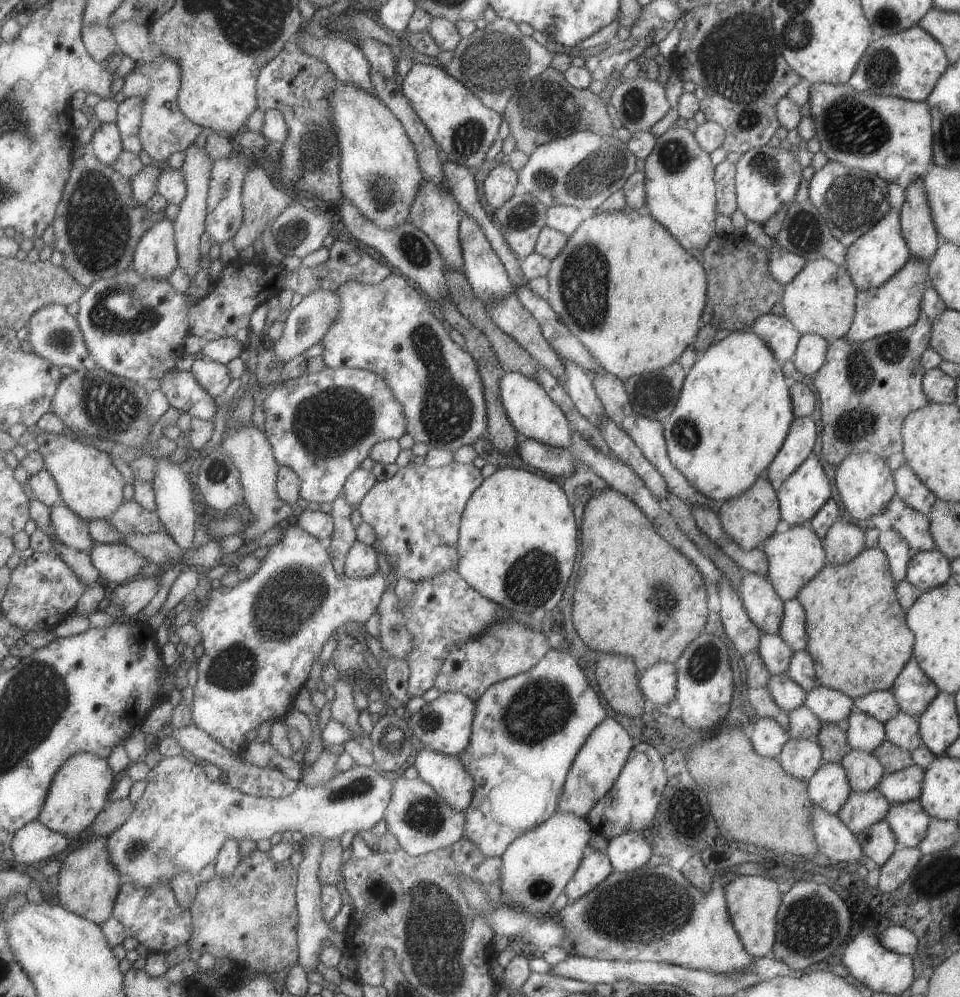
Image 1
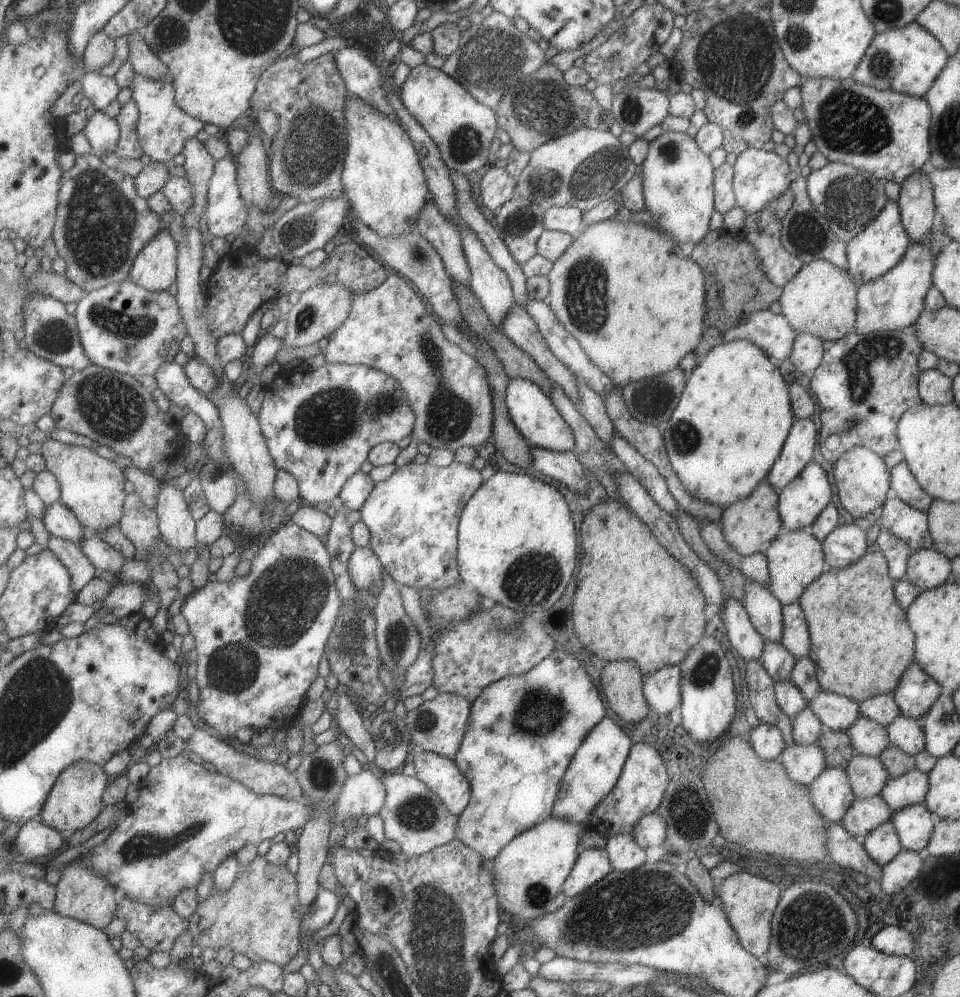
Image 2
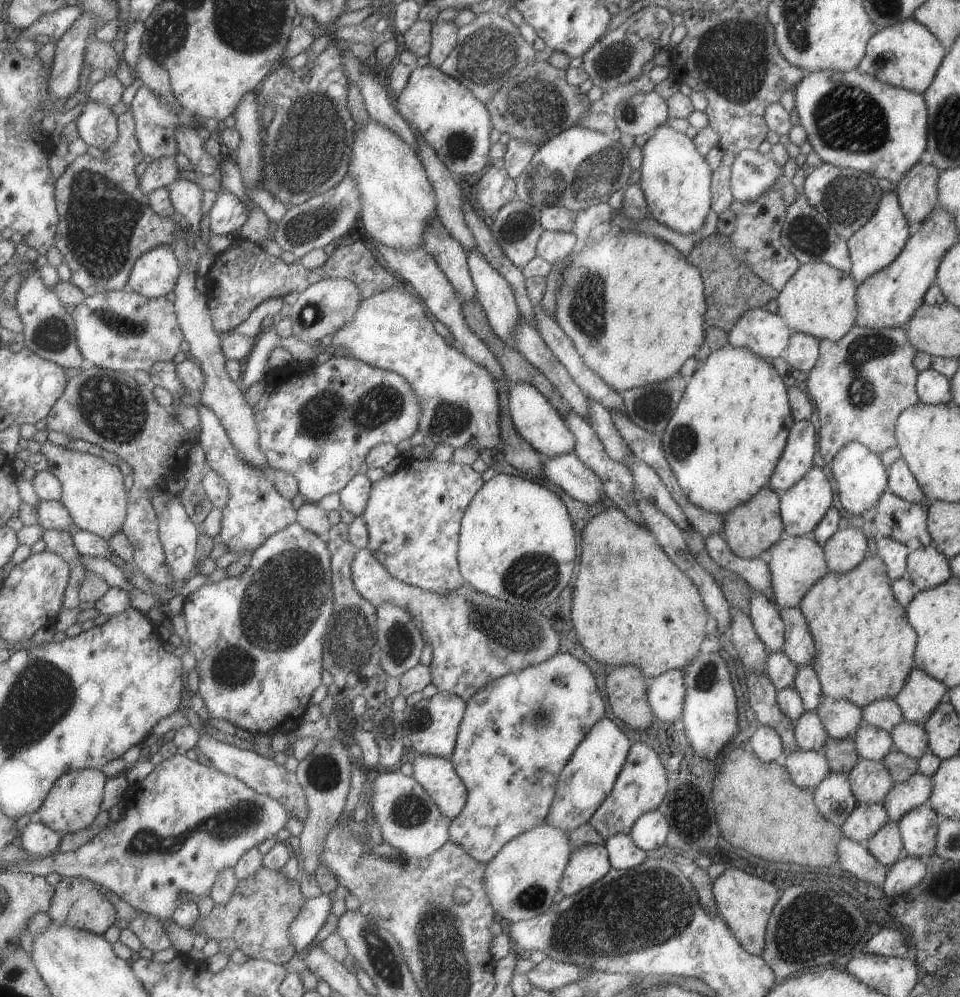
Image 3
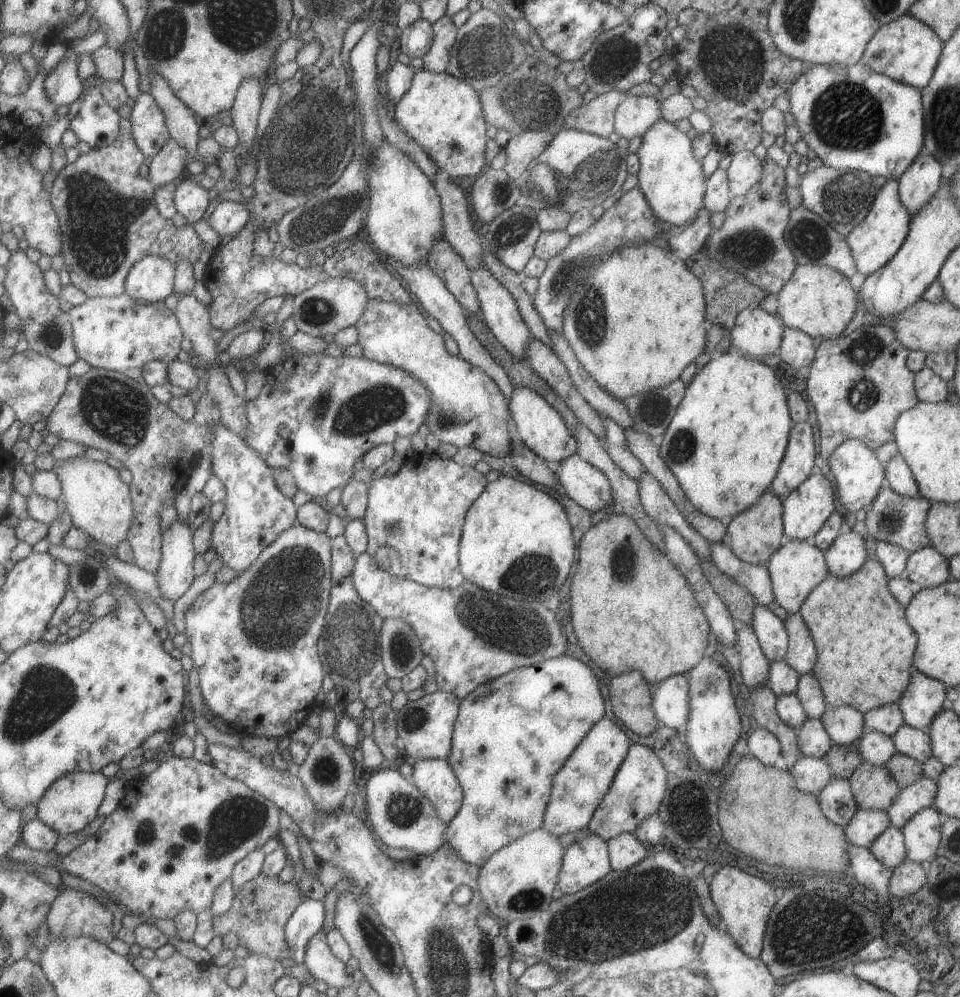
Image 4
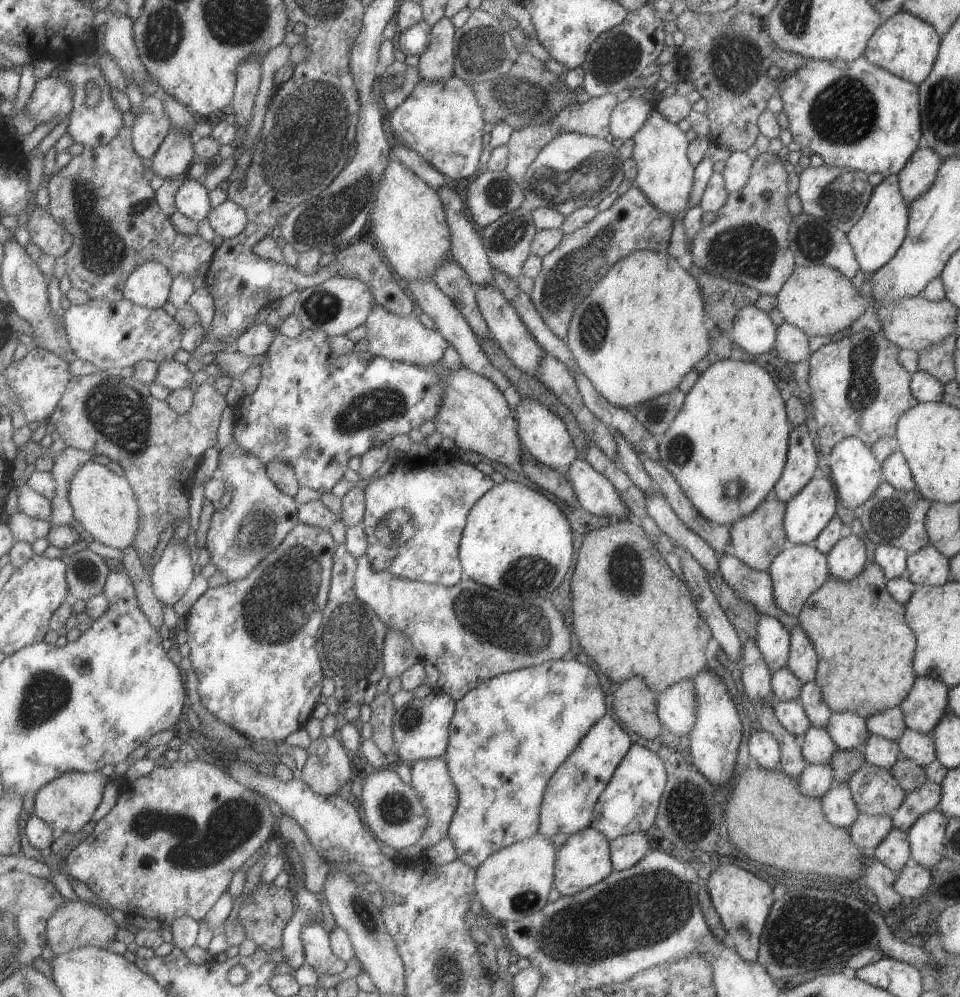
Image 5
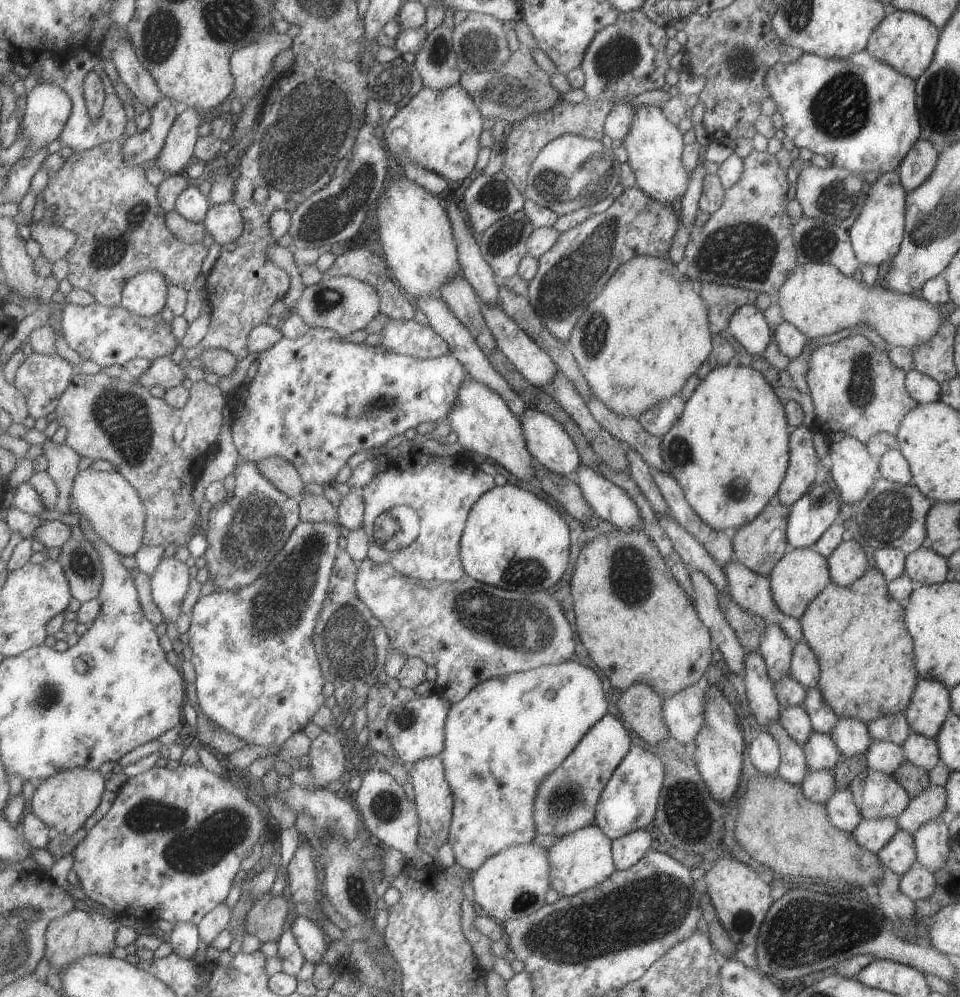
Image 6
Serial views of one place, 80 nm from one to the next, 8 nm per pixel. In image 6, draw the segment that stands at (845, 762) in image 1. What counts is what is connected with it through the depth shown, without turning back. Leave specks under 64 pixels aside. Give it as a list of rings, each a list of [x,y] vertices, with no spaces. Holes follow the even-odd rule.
[[[869,768],[856,774],[848,789],[863,819],[896,819],[910,799],[893,776]]]

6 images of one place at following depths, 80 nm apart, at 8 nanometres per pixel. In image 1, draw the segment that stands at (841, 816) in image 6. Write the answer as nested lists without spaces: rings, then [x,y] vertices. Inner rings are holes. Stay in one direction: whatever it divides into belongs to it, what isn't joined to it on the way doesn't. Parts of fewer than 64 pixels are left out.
[[[825,763],[806,782],[809,800],[830,815],[836,815],[847,800],[850,786],[839,763]]]

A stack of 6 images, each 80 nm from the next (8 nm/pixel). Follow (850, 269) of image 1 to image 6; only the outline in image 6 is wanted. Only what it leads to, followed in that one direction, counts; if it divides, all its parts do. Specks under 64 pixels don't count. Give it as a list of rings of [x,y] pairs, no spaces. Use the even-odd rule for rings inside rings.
[[[897,170],[878,175],[865,196],[857,220],[851,224],[847,234],[858,264],[879,266],[890,262],[899,250],[905,230],[905,195]]]

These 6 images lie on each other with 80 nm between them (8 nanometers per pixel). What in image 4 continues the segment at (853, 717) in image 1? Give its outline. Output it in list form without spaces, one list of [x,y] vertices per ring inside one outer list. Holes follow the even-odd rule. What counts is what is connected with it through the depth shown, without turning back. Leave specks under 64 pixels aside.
[[[867,728],[863,729],[857,746],[863,761],[872,765],[884,766],[887,760],[896,753],[892,737]]]

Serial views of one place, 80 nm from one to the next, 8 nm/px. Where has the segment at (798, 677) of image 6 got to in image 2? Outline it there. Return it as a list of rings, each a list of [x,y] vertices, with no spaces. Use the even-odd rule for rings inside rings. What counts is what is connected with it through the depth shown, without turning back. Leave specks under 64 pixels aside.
[[[798,603],[783,605],[781,612],[783,628],[780,643],[795,660],[809,658],[811,641],[801,607]]]

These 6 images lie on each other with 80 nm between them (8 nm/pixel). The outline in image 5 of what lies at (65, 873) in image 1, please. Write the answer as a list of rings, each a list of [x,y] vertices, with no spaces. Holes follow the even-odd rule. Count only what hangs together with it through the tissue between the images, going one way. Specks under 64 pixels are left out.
[[[66,901],[48,922],[48,945],[54,955],[61,955],[79,947],[96,946],[111,950],[117,940],[117,930],[121,927],[113,920],[113,916],[105,914],[103,910],[93,908],[87,901]]]

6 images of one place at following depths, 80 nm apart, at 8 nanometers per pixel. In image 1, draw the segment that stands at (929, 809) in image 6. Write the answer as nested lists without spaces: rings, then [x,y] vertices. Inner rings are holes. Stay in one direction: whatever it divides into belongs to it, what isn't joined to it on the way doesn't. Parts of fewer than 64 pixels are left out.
[[[913,764],[894,773],[884,773],[876,789],[888,800],[889,806],[919,800],[924,771]]]

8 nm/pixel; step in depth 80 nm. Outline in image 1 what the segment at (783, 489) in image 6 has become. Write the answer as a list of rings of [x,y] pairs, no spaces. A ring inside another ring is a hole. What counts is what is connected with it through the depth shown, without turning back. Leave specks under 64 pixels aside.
[[[810,416],[794,417],[782,445],[764,473],[775,490],[811,454],[815,440],[817,430]]]

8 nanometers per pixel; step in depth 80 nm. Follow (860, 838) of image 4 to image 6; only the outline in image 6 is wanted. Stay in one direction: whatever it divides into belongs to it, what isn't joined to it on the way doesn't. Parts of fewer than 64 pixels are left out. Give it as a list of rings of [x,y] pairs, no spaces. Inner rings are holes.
[[[892,818],[861,819],[851,834],[857,844],[866,851],[876,854],[899,830]]]

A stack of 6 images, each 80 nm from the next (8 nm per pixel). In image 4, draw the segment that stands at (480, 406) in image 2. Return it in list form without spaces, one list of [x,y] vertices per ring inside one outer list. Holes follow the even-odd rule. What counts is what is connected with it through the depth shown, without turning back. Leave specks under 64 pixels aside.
[[[379,299],[369,300],[366,309],[359,317],[355,327],[358,331],[357,342],[363,348],[363,357],[369,360],[393,365],[417,377],[432,396],[432,407],[426,416],[429,432],[440,443],[449,443],[457,448],[471,447],[481,454],[498,459],[508,458],[512,439],[512,422],[508,409],[508,401],[501,394],[499,387],[481,369],[466,363],[459,356],[451,356],[446,349],[447,339],[443,334],[435,333],[427,326],[426,318],[417,310],[414,303],[401,305],[393,301]]]

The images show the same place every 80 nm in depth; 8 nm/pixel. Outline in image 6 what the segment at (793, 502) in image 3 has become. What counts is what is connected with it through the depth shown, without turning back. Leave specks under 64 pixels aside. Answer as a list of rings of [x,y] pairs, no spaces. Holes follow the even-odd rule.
[[[814,480],[803,496],[791,506],[786,524],[786,539],[794,549],[809,548],[838,521],[839,496],[831,484]]]

